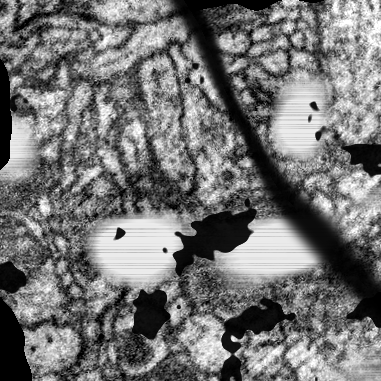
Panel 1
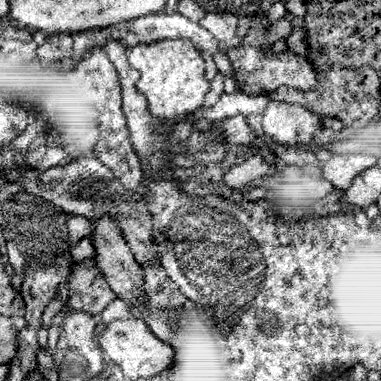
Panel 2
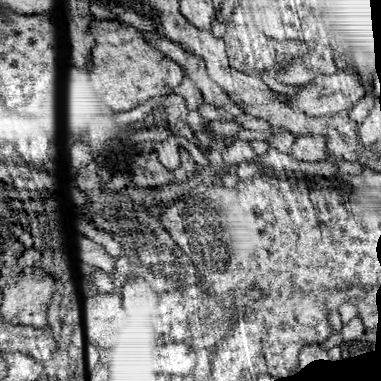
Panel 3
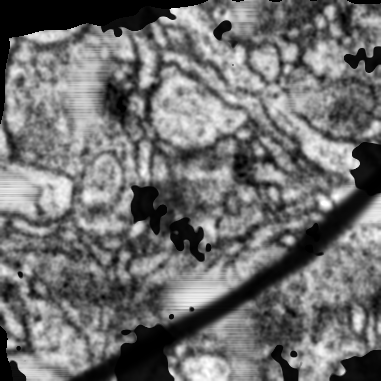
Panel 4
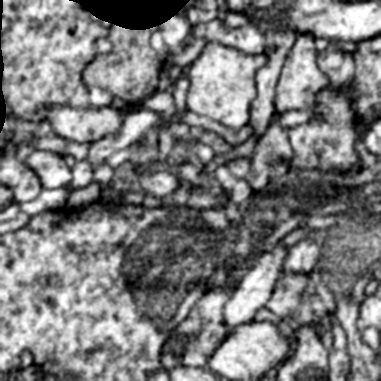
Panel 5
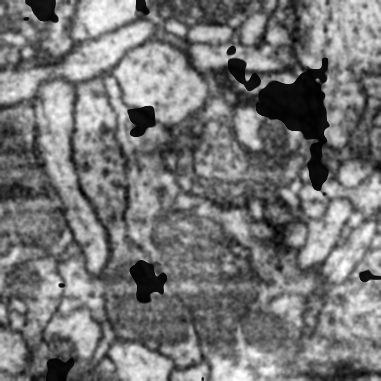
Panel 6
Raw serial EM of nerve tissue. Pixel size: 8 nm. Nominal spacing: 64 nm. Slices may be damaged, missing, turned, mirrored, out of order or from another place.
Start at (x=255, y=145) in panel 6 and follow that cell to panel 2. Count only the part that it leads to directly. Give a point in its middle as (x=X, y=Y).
(x=292, y=125)

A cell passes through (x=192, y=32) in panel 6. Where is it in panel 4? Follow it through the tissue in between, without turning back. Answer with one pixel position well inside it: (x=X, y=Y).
(x=265, y=60)

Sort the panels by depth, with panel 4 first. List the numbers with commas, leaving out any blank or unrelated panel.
4, 3, 5, 2, 1, 6

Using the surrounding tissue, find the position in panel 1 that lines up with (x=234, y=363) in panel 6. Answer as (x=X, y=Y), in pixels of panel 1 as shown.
(x=309, y=339)

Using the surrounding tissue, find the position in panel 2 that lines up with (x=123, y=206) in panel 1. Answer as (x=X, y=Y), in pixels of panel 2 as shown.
(x=67, y=208)

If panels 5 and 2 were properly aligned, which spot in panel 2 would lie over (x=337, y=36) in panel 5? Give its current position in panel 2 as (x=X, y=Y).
(x=58, y=26)

